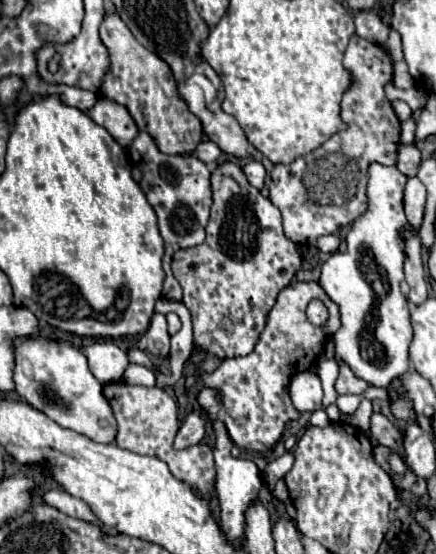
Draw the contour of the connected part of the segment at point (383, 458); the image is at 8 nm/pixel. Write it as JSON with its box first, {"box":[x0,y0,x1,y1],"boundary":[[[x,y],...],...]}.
{"box":[373,445,393,475],"boundary":[[[377,445],[377,447],[373,449],[373,453],[375,453],[375,461],[391,475],[393,471],[391,471],[391,467],[389,467],[389,457],[391,457],[393,449],[391,449],[391,447],[385,447],[385,445]]]}

